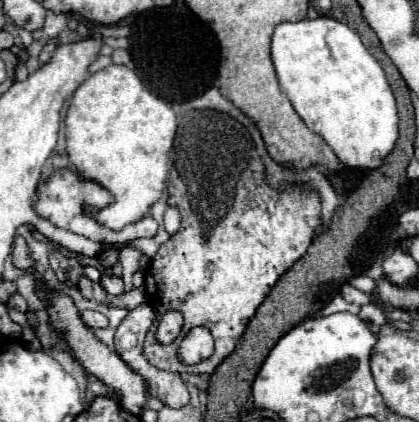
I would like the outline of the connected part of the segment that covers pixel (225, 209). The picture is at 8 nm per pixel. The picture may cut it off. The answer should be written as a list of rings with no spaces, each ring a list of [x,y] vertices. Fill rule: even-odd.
[[[193,109],[179,117],[179,129],[175,135],[173,147],[173,169],[169,175],[169,199],[167,205],[177,207],[181,215],[179,231],[159,247],[157,255],[151,261],[151,269],[145,275],[145,295],[147,303],[157,311],[157,315],[165,315],[175,309],[185,317],[181,335],[169,343],[161,345],[155,339],[155,325],[149,329],[145,339],[145,357],[151,365],[159,369],[169,369],[177,373],[207,373],[211,375],[215,367],[235,349],[237,339],[243,335],[249,319],[255,315],[257,307],[263,303],[265,295],[273,289],[277,279],[307,251],[315,229],[321,223],[321,197],[313,187],[305,187],[301,191],[299,185],[287,183],[283,191],[277,191],[265,181],[265,163],[259,157],[255,143],[237,119],[223,111],[215,109]],[[203,325],[215,337],[215,353],[209,361],[201,361],[197,365],[179,363],[177,349],[183,341],[183,333],[189,333],[193,327]]]

